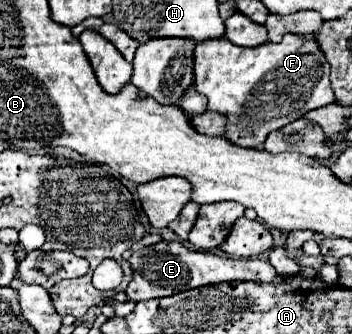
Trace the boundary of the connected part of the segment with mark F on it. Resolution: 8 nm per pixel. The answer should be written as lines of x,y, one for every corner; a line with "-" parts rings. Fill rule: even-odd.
284,35
280,43
262,43
260,47
238,47
226,37
208,39
208,43
198,43
194,53
194,85
196,91
206,95
208,109
224,113
228,117
226,139
240,145
258,149
268,133
300,119
304,113
334,103
330,87
330,67
320,53
320,45
314,35

